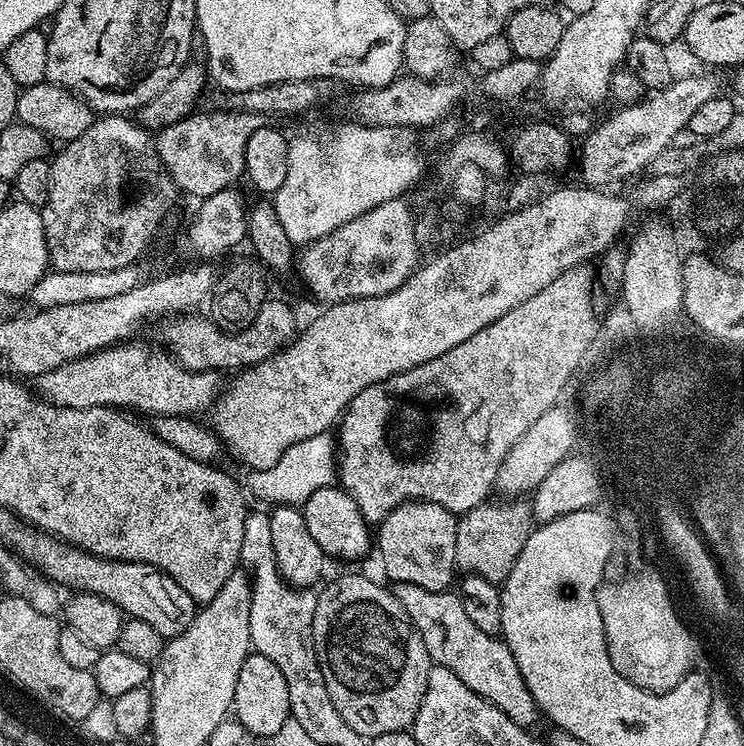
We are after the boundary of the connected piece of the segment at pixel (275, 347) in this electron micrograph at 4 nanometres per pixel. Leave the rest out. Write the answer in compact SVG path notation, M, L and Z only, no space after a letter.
M275 298L265 300L262 310L258 310L258 318L254 318L254 322L250 322L250 326L240 332L225 332L207 315L196 315L200 314L181 315L177 319L180 321L172 328L173 334L180 339L180 345L174 349L175 355L179 364L189 371L203 373L207 369L223 370L222 368L242 370L270 358L292 343L298 335L298 324L296 328L296 316L292 313L291 306L286 301Z

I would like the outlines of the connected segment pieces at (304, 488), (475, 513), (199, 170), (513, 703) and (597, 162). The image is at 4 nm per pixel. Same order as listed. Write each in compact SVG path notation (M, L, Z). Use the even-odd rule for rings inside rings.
M329 432L306 438L288 447L282 458L272 467L255 469L248 475L246 488L260 500L269 504L302 506L315 490L331 487L338 476L338 446ZM332 436L332 437L331 437ZM252 491L252 492L251 492Z
M500 498L497 504L485 502L471 508L457 519L456 565L461 573L481 576L499 585L514 570L522 546L532 533L532 505L524 498Z
M201 110L193 111L192 115L188 116L185 120L174 122L170 126L166 126L155 137L156 153L160 156L160 162L163 164L164 169L168 171L177 189L181 193L189 192L190 195L196 196L195 198L203 198L210 194L218 194L218 190L226 190L233 187L237 182L236 179L241 179L244 176L244 167L246 166L246 142L250 142L250 134L254 134L254 130L258 130L262 126L261 117L257 116L254 112L245 112L243 110L223 110L224 112L200 112Z
M397 583L394 591L402 610L406 610L410 622L420 631L428 659L433 665L450 670L450 674L458 674L458 678L462 678L462 682L466 682L474 694L498 706L498 710L502 710L506 718L518 722L518 726L531 729L532 723L541 719L542 709L530 694L518 670L518 662L514 662L514 654L510 654L499 635L478 630L478 626L474 626L455 591L435 592L402 583Z
M700 70L693 76L684 76L673 79L672 85L668 88L662 88L645 95L634 104L617 107L617 112L613 116L608 116L604 121L597 123L587 136L583 137L581 146L578 148L578 164L580 160L580 180L579 183L584 186L591 186L603 189L605 186L616 186L622 179L628 179L631 176L637 176L644 172L652 163L652 159L657 157L661 150L666 150L674 144L676 135L687 129L690 118L700 106L715 96L721 95L726 88L726 80L723 75L717 74L712 70Z

